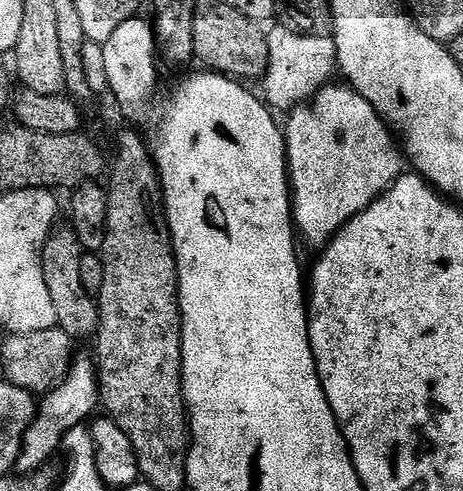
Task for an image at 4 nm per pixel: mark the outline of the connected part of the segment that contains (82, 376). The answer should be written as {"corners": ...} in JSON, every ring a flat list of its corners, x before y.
{"corners":[[75,357,70,364,70,371,63,376,62,381,52,390,41,395,37,403,34,419,22,437,22,450,18,454,16,470,19,474,31,474,40,470,51,461,54,453,59,453,60,447,66,441,66,434,79,429,82,422,94,409,100,406,100,375,95,359]]}

